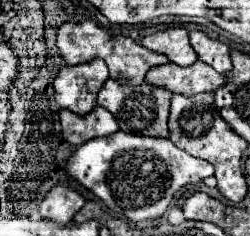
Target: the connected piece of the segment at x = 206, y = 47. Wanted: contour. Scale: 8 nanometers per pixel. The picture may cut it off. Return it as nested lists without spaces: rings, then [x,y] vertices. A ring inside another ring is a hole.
[[[192,30],[190,32],[190,44],[196,50],[198,58],[202,62],[210,64],[216,72],[226,74],[232,68],[232,64],[230,64],[230,50],[228,50],[228,46],[224,42],[208,38],[202,30]]]

